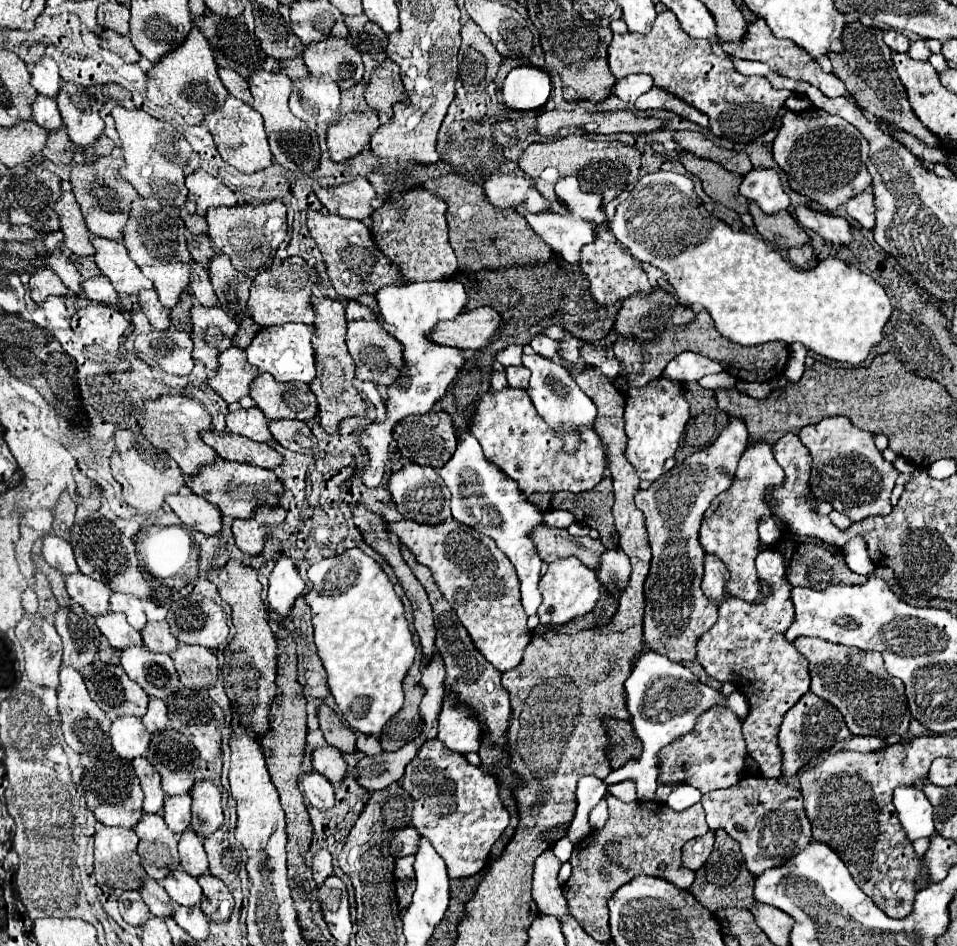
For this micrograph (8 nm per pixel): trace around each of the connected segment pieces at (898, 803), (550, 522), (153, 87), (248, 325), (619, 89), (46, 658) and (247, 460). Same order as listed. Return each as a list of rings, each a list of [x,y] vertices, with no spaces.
[[[897,786],[893,790],[893,802],[901,816],[905,816],[905,832],[909,840],[927,838],[933,828],[933,806],[925,794],[915,786]]]
[[[549,510],[545,512],[545,524],[547,526],[557,526],[557,528],[569,528],[573,524],[573,514],[565,510]]]
[[[197,28],[189,32],[189,38],[185,38],[183,46],[177,46],[165,58],[161,58],[161,62],[149,68],[145,94],[157,106],[181,114],[187,124],[199,124],[207,112],[217,110],[229,96],[229,92],[225,90],[223,82],[217,76],[213,50],[207,38]]]
[[[245,318],[243,322],[241,322],[241,326],[239,326],[239,330],[237,330],[237,334],[233,336],[233,346],[237,346],[237,348],[247,348],[249,346],[249,342],[253,340],[253,334],[257,334],[261,330],[261,326],[257,326],[251,318]]]
[[[629,74],[621,80],[615,82],[613,92],[625,102],[625,104],[635,104],[635,100],[645,94],[647,90],[653,88],[653,78],[649,78],[647,74]]]
[[[25,616],[15,628],[15,636],[23,646],[29,680],[39,686],[57,688],[63,646],[55,626],[47,618]]]
[[[207,430],[207,432],[201,432],[201,438],[225,460],[235,460],[235,462],[243,462],[243,464],[251,464],[267,470],[273,470],[283,462],[283,458],[271,446],[249,440],[239,434]]]

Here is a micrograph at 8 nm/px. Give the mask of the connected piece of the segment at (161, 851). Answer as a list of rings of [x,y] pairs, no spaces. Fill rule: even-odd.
[[[159,814],[141,816],[141,822],[137,822],[133,830],[139,836],[137,854],[141,856],[141,866],[153,880],[163,880],[175,866],[179,866],[177,838]]]

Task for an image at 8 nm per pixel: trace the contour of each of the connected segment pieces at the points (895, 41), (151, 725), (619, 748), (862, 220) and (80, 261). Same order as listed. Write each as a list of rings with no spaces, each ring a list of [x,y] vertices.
[[[885,30],[883,32],[883,40],[893,52],[907,52],[909,44],[911,44],[907,36],[903,36],[901,32],[895,32],[895,30]]]
[[[149,698],[149,706],[147,706],[147,712],[143,716],[143,724],[149,732],[159,732],[159,730],[165,730],[169,726],[167,706],[163,700]]]
[[[605,718],[605,724],[607,724],[607,736],[609,736],[607,750],[611,750],[611,752],[607,752],[607,756],[609,756],[611,766],[619,768],[629,758],[639,758],[641,742],[633,736],[629,722]]]
[[[861,192],[861,194],[855,194],[853,198],[849,198],[849,202],[845,202],[845,210],[863,228],[871,230],[875,226],[875,206],[873,206],[871,192]]]
[[[75,258],[75,266],[77,266],[77,270],[81,272],[83,278],[93,278],[93,276],[99,274],[93,258]]]

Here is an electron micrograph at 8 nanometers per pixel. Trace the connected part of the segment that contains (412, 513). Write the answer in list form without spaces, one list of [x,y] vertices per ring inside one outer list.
[[[407,462],[401,470],[391,474],[387,490],[391,492],[391,498],[399,514],[403,514],[403,518],[407,520],[415,520],[421,524],[437,524],[453,518],[449,510],[449,498],[451,498],[449,488],[445,486],[445,482],[441,482],[441,476],[431,466],[419,466],[415,462]]]

